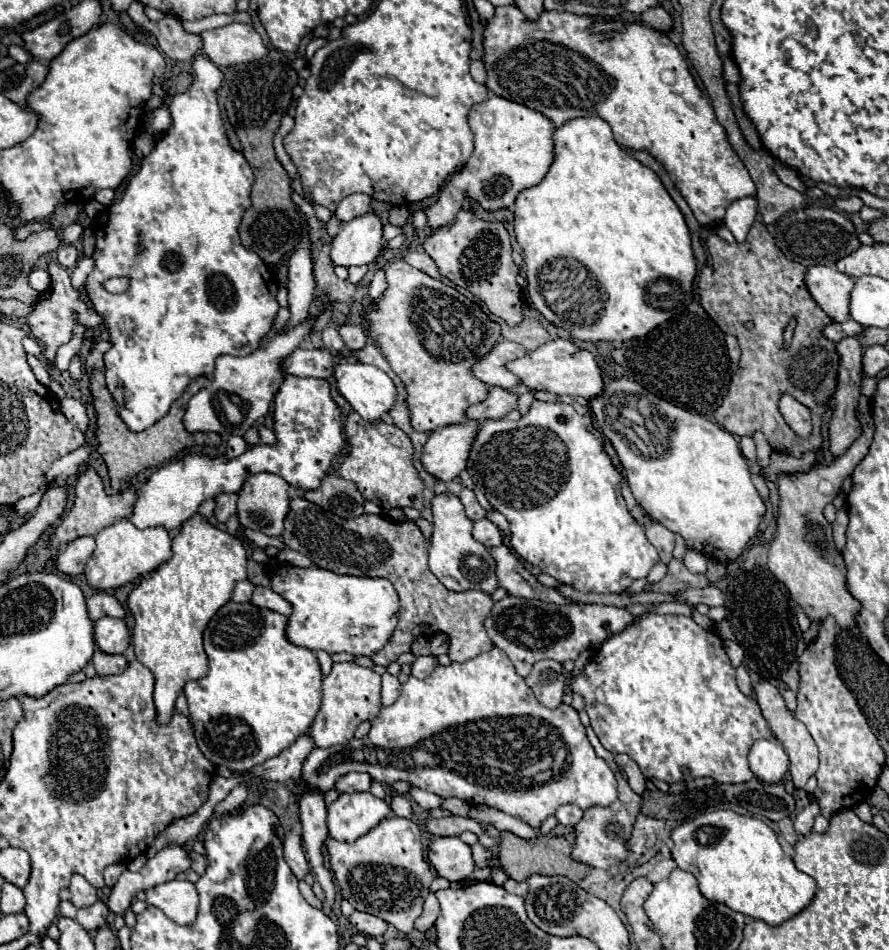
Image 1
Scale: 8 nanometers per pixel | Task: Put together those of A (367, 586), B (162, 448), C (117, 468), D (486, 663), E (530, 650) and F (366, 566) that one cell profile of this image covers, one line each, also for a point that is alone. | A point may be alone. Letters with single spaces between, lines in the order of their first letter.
A
B C
D
E
F

